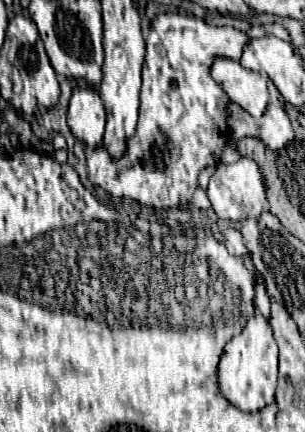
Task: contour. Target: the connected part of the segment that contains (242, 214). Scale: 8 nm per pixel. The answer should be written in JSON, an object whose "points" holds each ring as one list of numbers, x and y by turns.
{"points":[[241,158,239,162,227,164,227,166,219,164,217,172,209,180,207,194,209,194,209,200,211,200,215,214,221,220,227,220,231,224,237,224,247,218,259,218,261,212,265,210,265,204,267,204,261,172,259,172,255,160,251,160,251,158]]}

